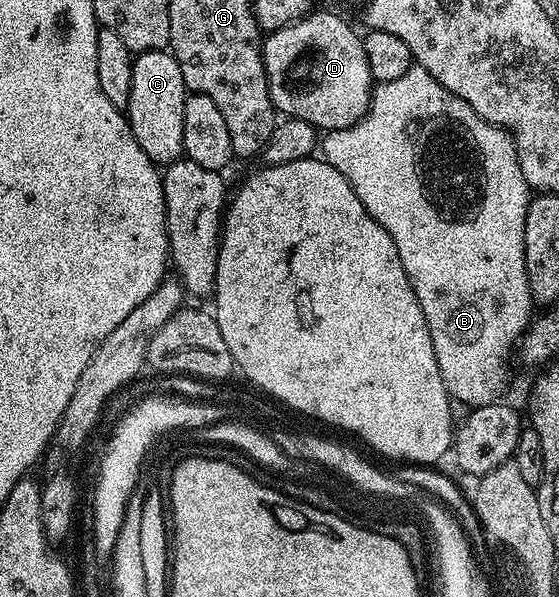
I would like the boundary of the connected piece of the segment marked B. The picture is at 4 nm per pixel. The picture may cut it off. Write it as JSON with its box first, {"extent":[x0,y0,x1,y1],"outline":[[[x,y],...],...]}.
{"extent":[323,66,534,408],"outline":[[[419,66],[406,70],[394,82],[377,83],[368,113],[354,127],[328,132],[325,137],[323,159],[348,179],[370,218],[394,238],[404,268],[412,256],[448,256],[448,240],[452,240],[452,296],[420,303],[430,330],[434,358],[438,358],[438,370],[449,397],[457,405],[480,408],[483,404],[497,403],[508,388],[508,359],[511,356],[513,359],[514,345],[534,316],[524,261],[530,189],[526,178],[522,178],[512,137],[483,120],[462,98],[450,94]]]}

